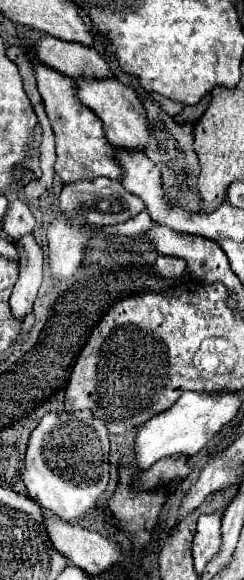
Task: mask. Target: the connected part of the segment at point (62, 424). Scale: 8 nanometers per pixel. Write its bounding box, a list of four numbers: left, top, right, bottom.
[24,410,110,522]

